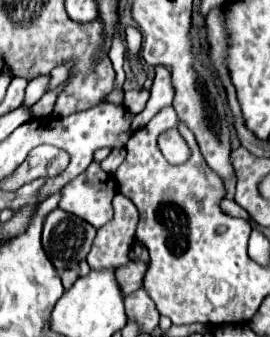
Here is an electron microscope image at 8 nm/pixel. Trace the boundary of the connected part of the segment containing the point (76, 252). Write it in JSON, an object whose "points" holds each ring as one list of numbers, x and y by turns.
{"points":[[54,209,44,221,42,245,56,249,58,255,48,255,48,259,58,271,64,271,64,269,76,267,80,261,86,259,90,245,94,241,94,235,96,235,96,229,84,219,72,213]]}

